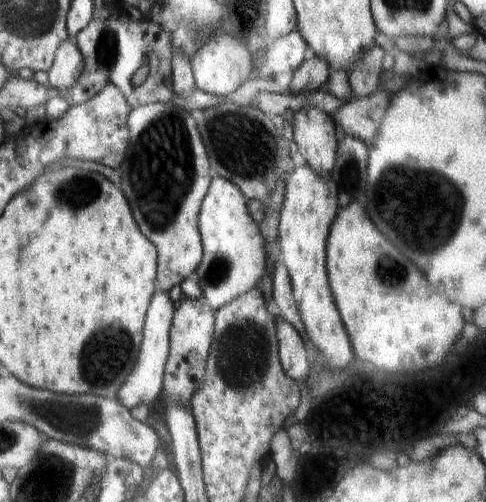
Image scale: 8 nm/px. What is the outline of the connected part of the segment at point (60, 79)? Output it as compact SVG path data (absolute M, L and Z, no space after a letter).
M70 39L63 41L48 71L48 85L62 91L72 89L82 70L83 57L76 43Z

